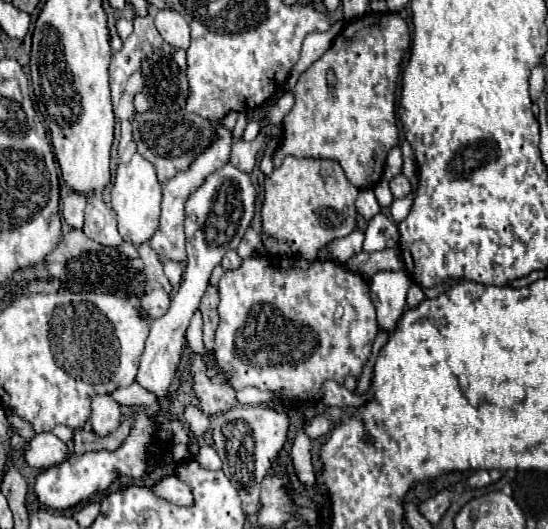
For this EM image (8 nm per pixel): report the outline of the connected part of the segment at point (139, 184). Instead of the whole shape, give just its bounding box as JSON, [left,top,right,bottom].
[112,154,162,246]

